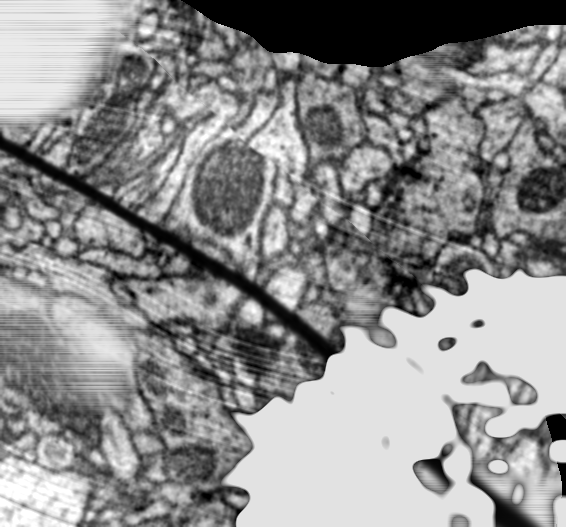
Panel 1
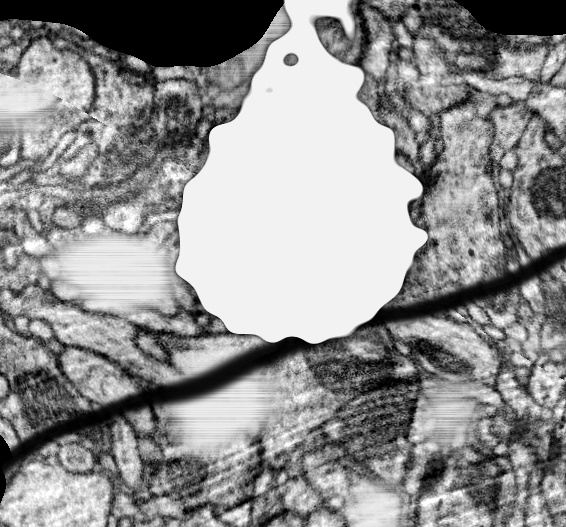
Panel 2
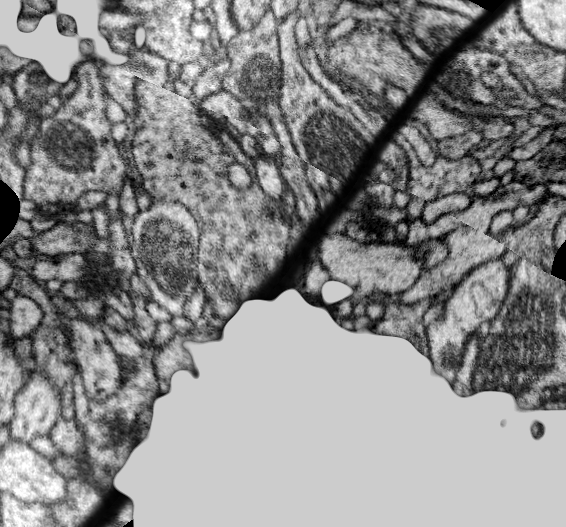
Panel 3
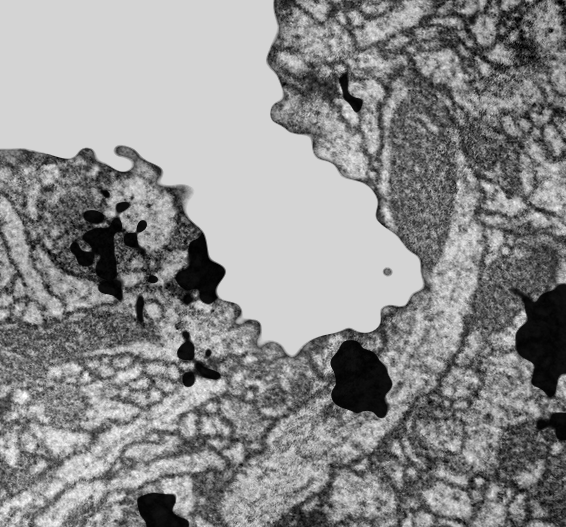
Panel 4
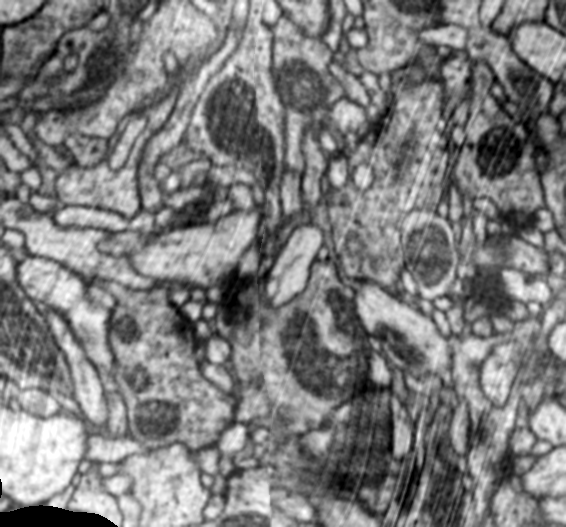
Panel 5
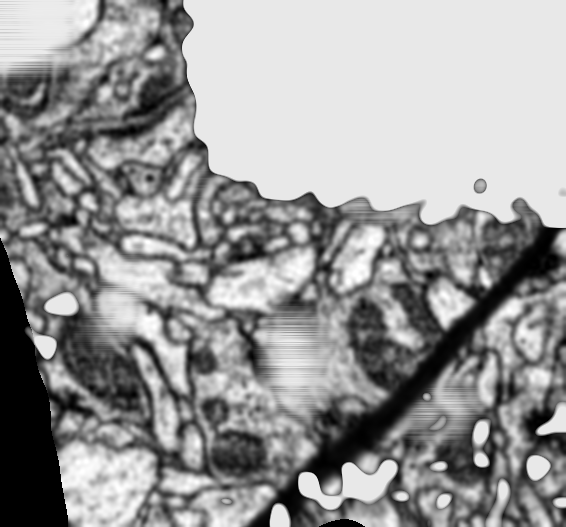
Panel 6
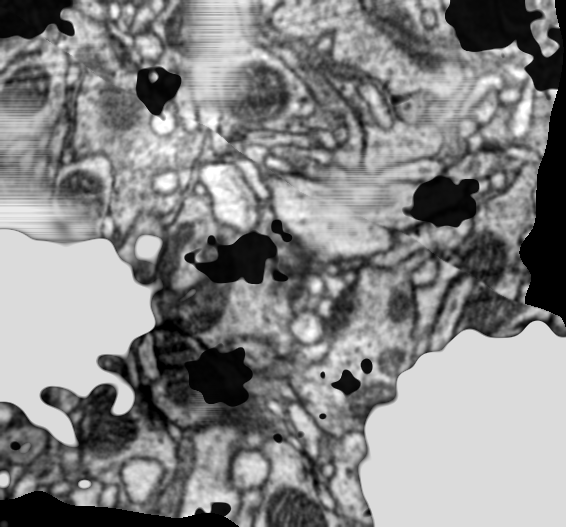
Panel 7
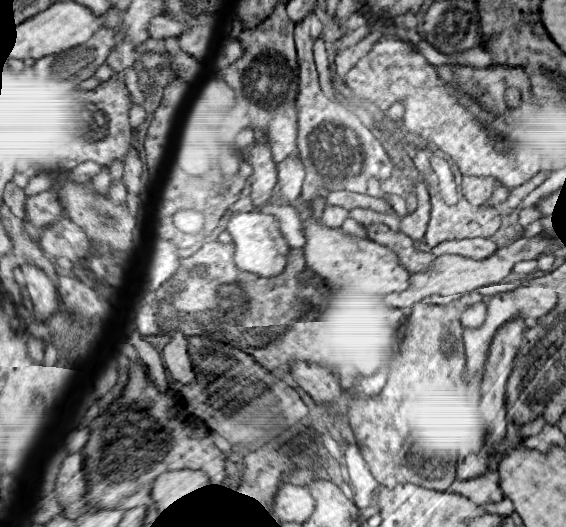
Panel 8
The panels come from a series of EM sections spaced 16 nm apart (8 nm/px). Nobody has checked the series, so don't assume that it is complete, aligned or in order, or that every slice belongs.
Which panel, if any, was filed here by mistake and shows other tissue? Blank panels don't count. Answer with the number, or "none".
4

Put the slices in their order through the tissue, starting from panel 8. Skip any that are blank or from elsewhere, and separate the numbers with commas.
8, 7, 6, 5, 3, 2, 1

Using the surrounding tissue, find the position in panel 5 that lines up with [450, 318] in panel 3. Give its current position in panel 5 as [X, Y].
[82, 300]

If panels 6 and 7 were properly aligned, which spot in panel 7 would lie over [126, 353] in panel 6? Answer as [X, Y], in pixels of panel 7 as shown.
[475, 288]

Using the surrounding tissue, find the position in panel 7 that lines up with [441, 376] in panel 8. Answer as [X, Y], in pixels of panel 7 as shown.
[391, 337]

